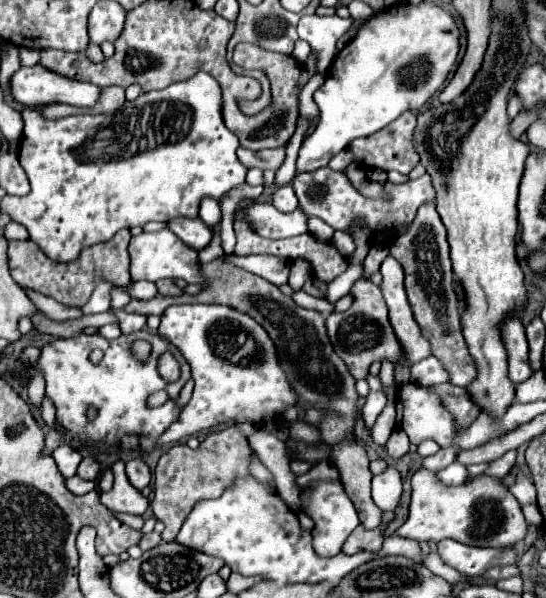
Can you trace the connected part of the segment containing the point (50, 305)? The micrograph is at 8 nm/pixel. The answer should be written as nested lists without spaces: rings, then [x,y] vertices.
[[[25,287],[22,288],[35,306],[53,320],[64,321],[83,316],[82,311],[79,308],[68,308],[67,306],[64,306],[39,292]]]

